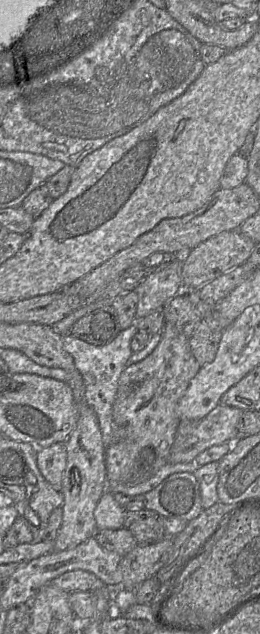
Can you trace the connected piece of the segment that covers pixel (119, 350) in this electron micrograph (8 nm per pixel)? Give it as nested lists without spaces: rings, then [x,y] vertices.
[[[92,304],[79,308],[51,327],[57,334],[62,336],[65,351],[73,357],[76,369],[83,377],[86,401],[97,417],[106,450],[107,447],[127,436],[125,430],[114,424],[113,404],[117,394],[118,380],[133,353],[130,347],[131,340],[138,330],[134,323],[129,328],[121,330],[112,342],[103,346],[95,346],[69,335],[69,331],[75,322],[94,309],[96,309],[96,306],[92,306]]]

